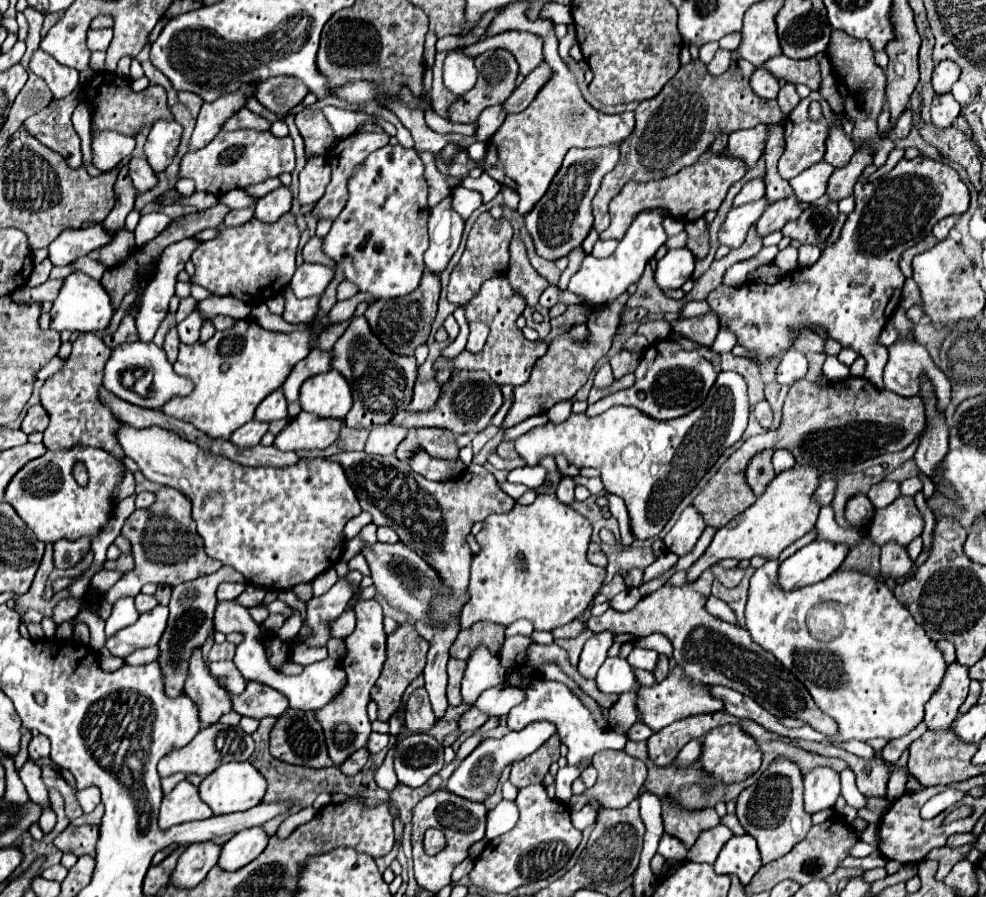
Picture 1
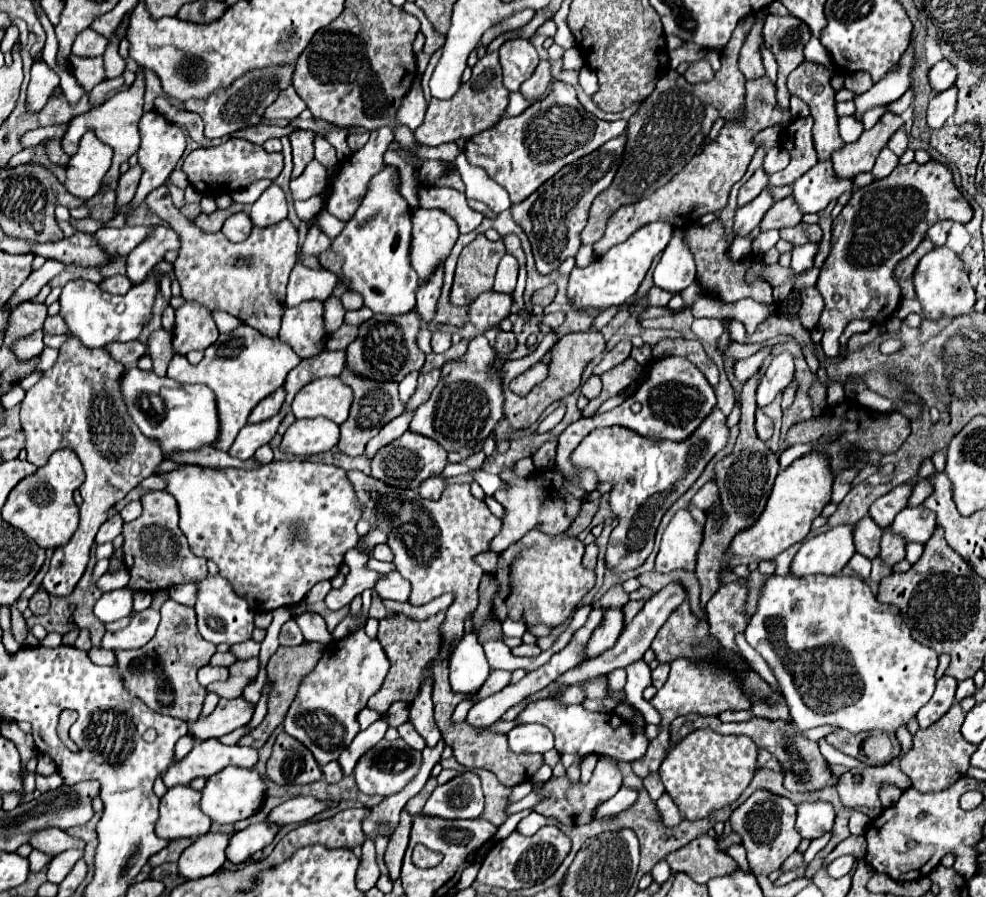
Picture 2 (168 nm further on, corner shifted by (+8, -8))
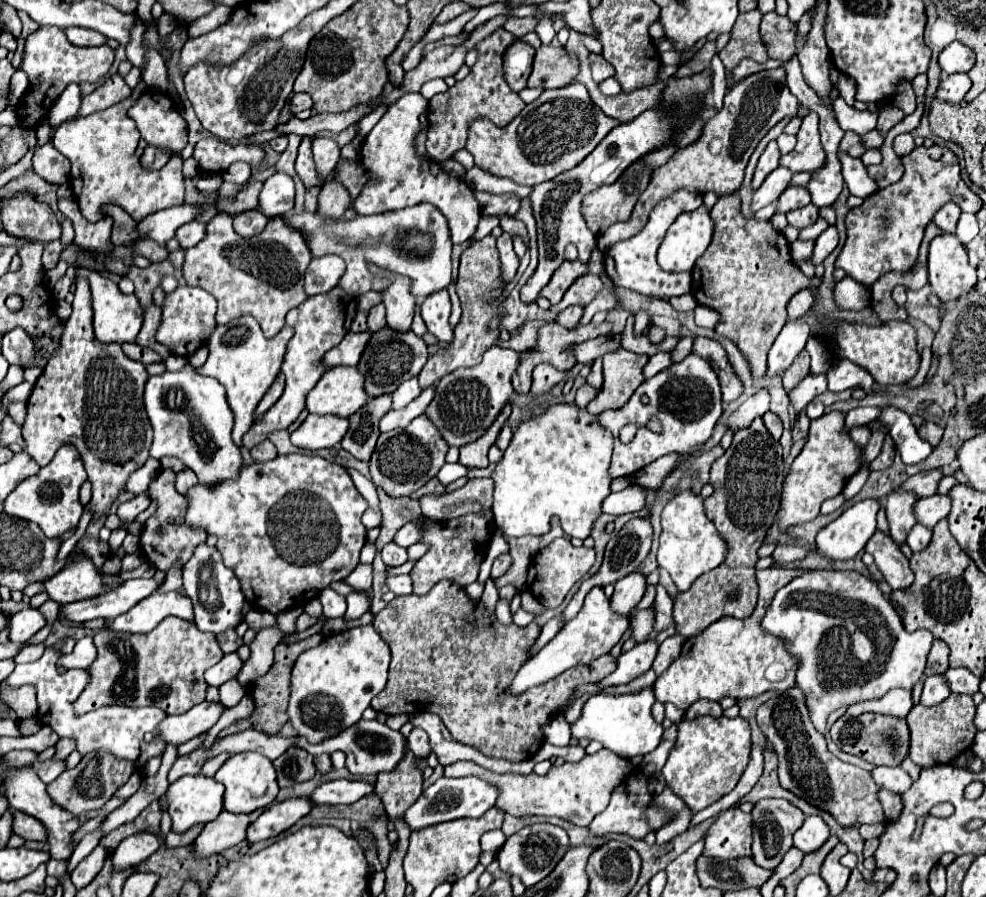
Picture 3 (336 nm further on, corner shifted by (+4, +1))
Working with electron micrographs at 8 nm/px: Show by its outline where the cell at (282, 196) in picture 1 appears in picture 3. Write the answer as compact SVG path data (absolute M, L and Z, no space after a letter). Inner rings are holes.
M272 174L260 192L258 208L264 216L288 216L294 210L294 182L288 174Z

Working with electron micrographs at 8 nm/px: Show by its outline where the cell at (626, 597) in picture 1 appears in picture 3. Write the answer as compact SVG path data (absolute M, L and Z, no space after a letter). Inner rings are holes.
M592 588L588 592L578 616L574 620L570 620L536 656L532 656L530 660L526 660L522 664L516 678L512 680L512 686L508 686L502 694L506 694L506 696L508 694L522 694L532 686L546 684L550 678L556 678L558 674L562 674L564 670L568 670L576 664L588 664L594 658L608 654L618 644L618 640L622 638L626 628L628 628L628 618L620 618L620 616L612 614L604 590Z

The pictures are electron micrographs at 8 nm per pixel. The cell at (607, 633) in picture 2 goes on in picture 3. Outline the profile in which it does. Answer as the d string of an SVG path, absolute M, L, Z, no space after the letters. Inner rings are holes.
M632 572L624 578L620 578L614 584L614 594L610 598L610 608L618 616L630 616L630 612L640 602L642 594L646 590L646 578L640 572Z

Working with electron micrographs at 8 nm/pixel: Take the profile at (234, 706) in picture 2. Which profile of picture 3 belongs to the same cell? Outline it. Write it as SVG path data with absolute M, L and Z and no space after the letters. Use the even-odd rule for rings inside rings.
M200 702L192 710L180 716L168 716L158 730L158 736L168 744L184 744L190 738L208 732L224 712L224 704L220 702Z

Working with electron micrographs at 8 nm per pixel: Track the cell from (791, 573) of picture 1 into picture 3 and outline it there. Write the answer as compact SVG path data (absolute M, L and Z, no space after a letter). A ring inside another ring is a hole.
M862 500L846 508L834 522L818 532L814 552L828 560L854 558L876 532L878 508L878 500Z

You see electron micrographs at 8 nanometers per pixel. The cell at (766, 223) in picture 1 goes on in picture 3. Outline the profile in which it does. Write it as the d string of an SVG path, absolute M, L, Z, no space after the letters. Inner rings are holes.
M788 186L778 198L776 212L786 214L790 210L798 210L798 208L804 208L808 204L810 204L810 194L804 186Z

